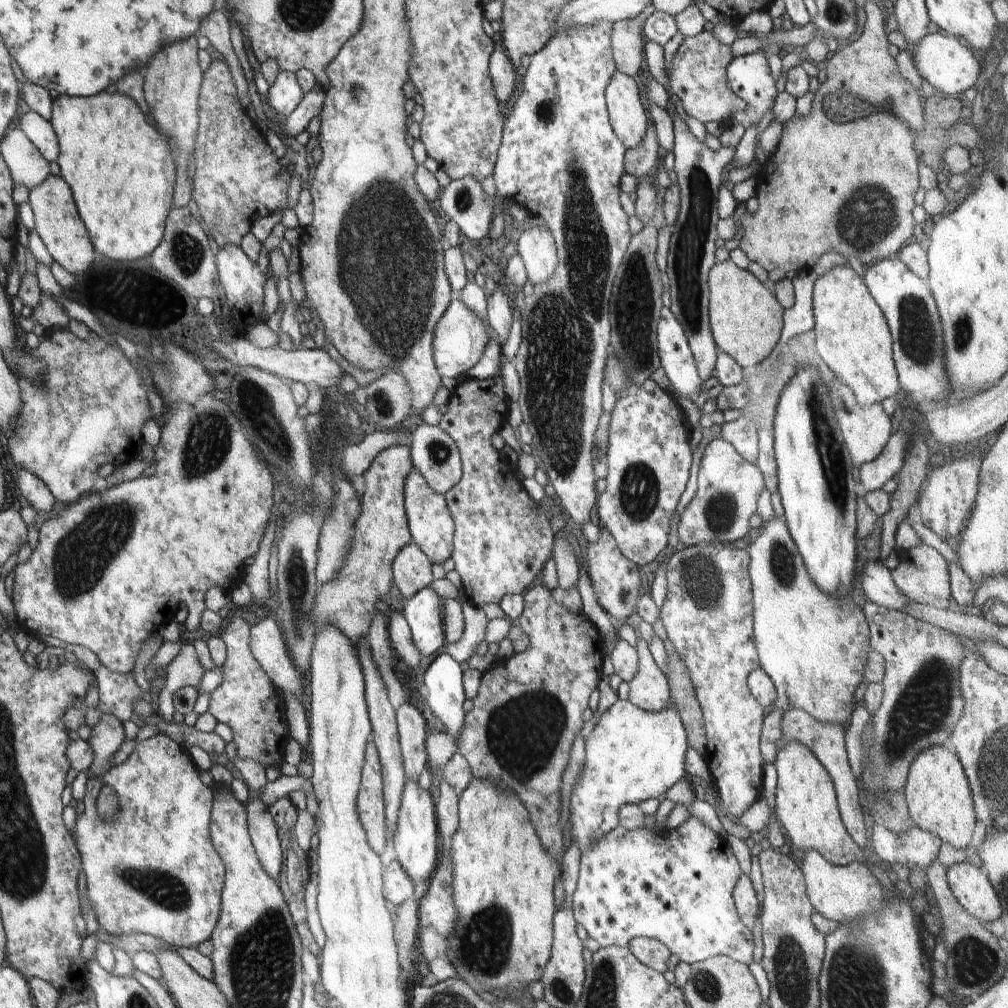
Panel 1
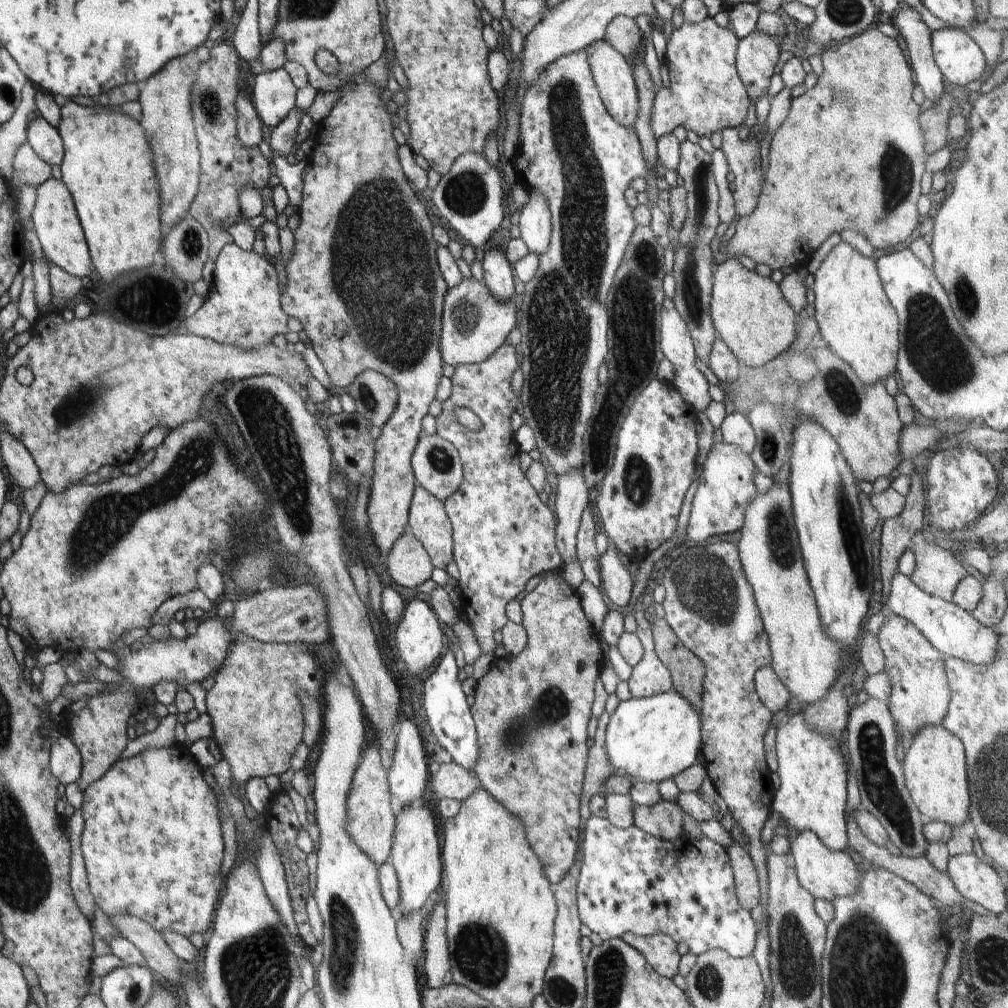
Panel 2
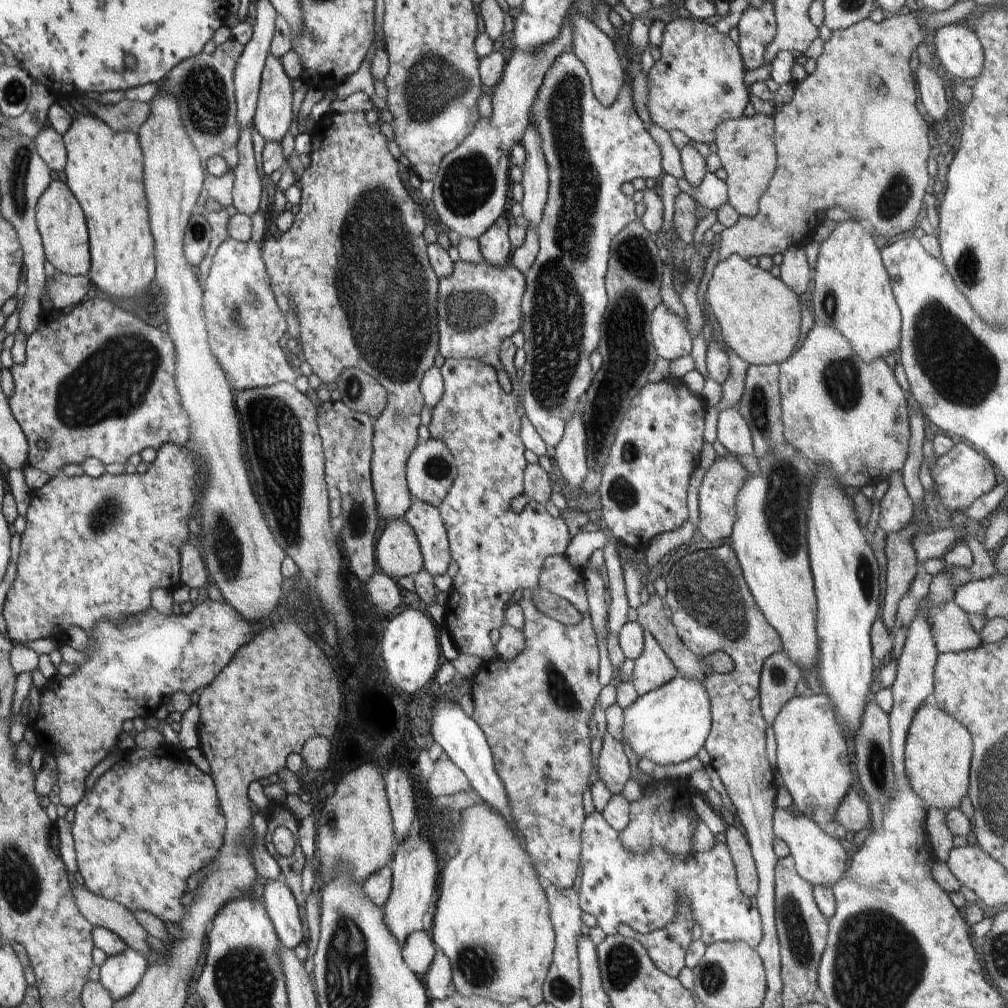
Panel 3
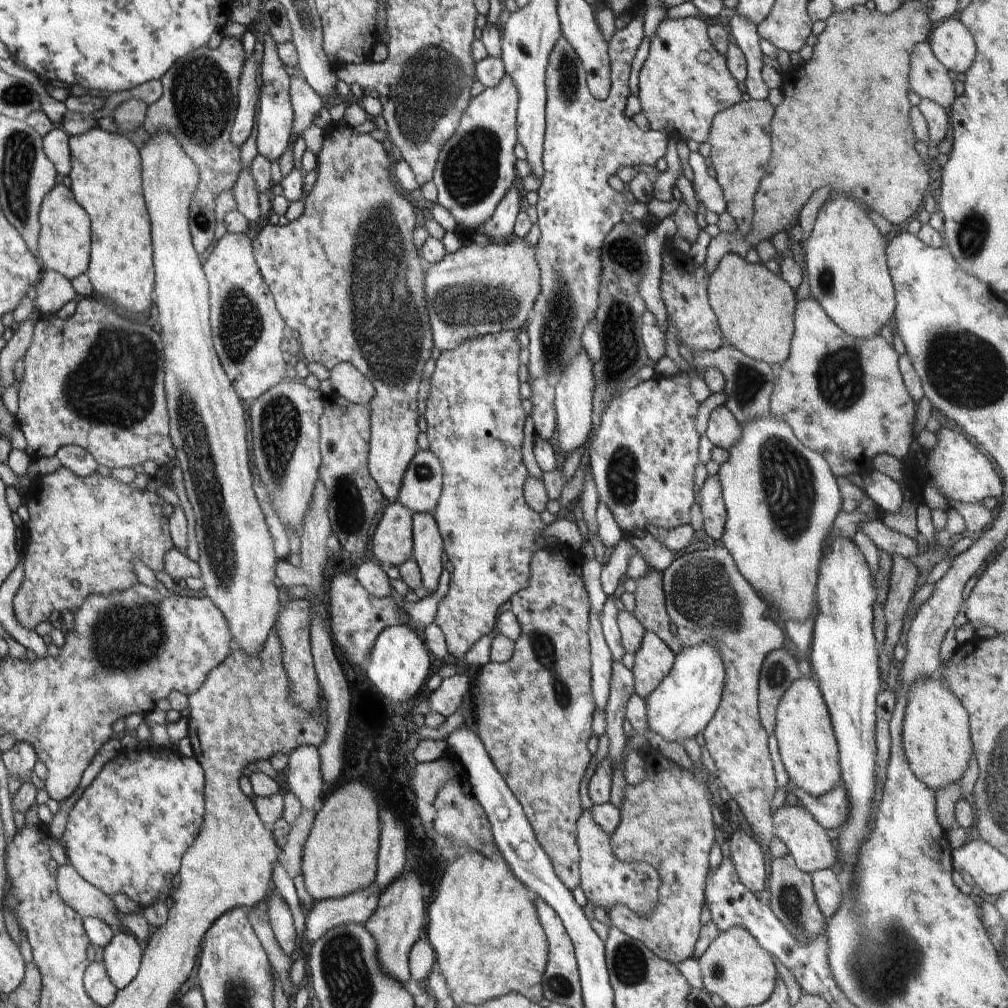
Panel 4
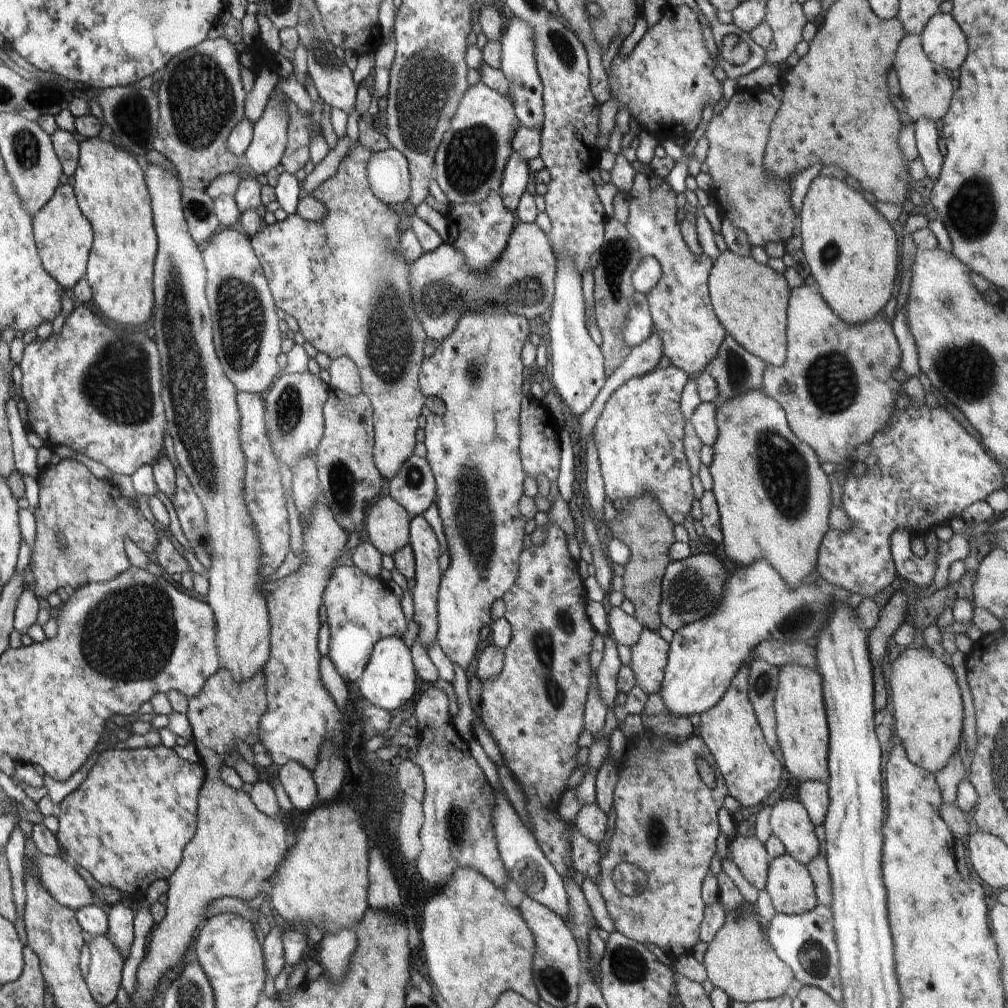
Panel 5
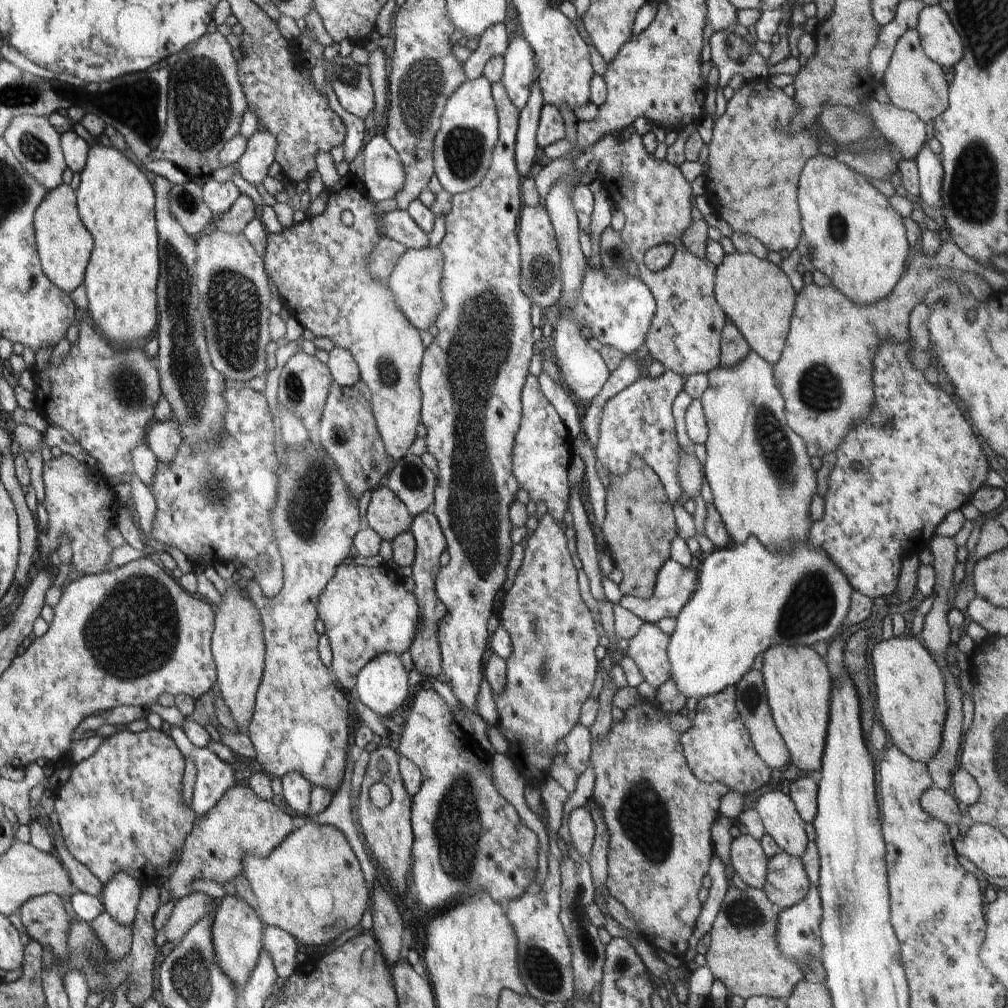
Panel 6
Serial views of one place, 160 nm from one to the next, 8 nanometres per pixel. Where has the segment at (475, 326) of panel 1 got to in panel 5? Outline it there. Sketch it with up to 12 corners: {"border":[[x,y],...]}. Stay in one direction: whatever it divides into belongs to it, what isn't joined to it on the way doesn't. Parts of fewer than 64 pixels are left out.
{"border":[[518,220],[504,254],[472,272],[447,243],[408,272],[430,341],[464,312],[530,321],[550,311],[556,256]]}

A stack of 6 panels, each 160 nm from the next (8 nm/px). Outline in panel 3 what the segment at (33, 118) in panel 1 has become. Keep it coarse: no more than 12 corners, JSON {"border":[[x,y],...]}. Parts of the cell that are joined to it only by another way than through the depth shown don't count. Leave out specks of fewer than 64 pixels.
{"border":[[44,127],[34,138],[40,158],[64,170],[67,150],[61,134]]}

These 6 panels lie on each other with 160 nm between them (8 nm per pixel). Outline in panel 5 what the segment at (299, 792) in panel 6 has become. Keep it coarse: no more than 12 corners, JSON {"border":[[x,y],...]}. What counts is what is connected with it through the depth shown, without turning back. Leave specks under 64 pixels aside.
{"border":[[292,761],[278,778],[294,808],[318,804],[310,770]]}

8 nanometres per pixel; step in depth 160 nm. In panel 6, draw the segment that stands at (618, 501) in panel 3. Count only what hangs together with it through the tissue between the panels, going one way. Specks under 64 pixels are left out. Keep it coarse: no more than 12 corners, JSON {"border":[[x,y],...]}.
{"border":[[644,371],[601,410],[595,446],[608,476],[637,455],[681,500],[672,417],[677,372]]}

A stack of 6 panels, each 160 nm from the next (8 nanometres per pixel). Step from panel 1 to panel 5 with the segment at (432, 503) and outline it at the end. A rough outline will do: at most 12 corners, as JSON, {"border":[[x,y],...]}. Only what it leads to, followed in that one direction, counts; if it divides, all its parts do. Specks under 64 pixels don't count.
{"border":[[423,515],[411,519],[414,620],[422,648],[438,642],[440,544]]}

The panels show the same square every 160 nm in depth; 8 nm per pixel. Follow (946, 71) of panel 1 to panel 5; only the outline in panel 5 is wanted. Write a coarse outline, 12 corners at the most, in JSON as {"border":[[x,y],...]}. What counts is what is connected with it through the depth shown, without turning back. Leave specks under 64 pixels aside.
{"border":[[934,14],[920,38],[926,58],[954,71],[966,36],[949,14]]}

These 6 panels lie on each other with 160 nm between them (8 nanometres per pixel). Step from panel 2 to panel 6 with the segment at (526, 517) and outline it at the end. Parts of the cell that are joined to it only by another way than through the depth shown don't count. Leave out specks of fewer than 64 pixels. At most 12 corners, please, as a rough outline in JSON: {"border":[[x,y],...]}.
{"border":[[519,110],[451,198],[419,385],[442,670],[477,714],[536,344]]}

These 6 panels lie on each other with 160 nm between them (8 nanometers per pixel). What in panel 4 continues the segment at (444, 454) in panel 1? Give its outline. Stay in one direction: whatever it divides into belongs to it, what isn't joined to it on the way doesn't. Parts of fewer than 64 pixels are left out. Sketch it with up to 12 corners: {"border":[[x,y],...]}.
{"border":[[420,449],[404,473],[397,502],[432,512],[443,464]]}

